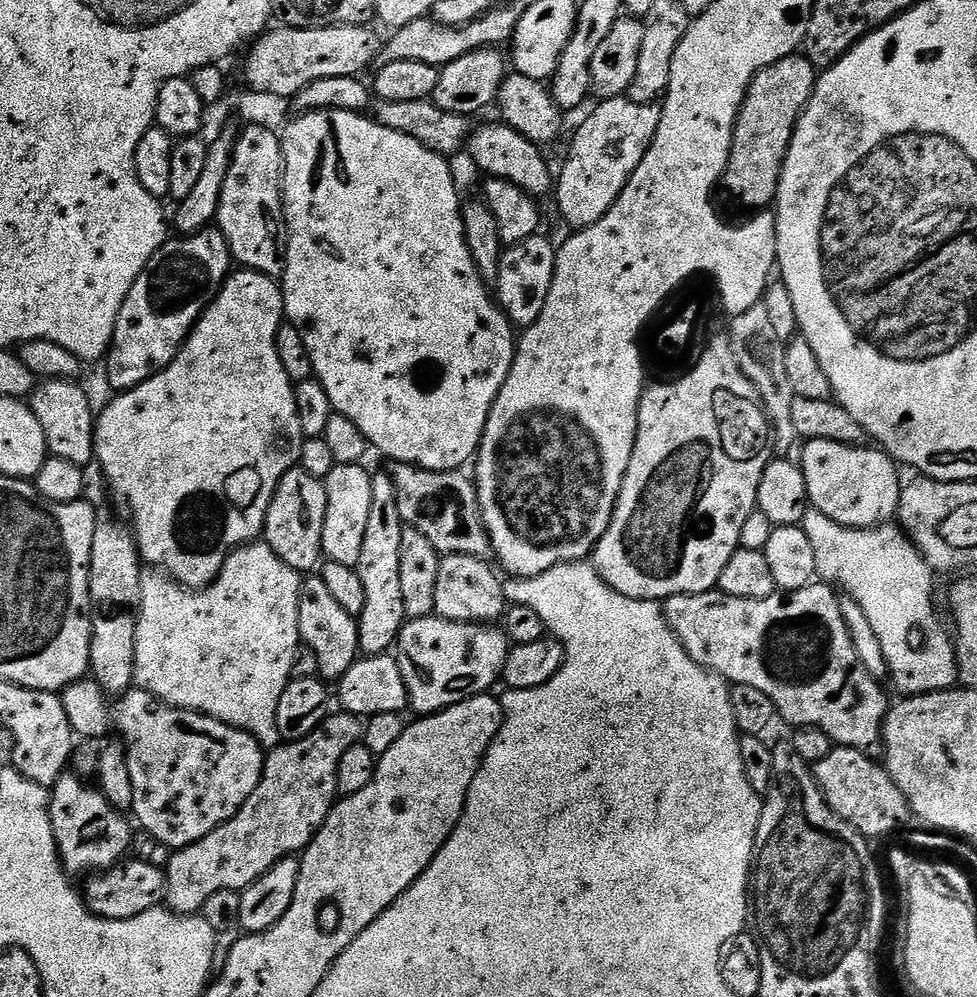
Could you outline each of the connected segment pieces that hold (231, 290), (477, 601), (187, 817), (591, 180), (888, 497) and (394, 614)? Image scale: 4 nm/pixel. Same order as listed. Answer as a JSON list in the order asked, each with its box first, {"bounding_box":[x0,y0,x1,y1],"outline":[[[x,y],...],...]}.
[{"bounding_box":[94,270,306,590],"outline":[[[236,270],[229,276],[228,281],[220,288],[220,293],[212,299],[206,311],[200,315],[199,320],[196,321],[196,327],[193,328],[188,339],[184,341],[184,347],[181,348],[178,355],[175,356],[168,365],[162,369],[158,374],[151,376],[146,382],[142,382],[136,388],[129,388],[121,391],[104,409],[99,409],[96,416],[96,455],[94,457],[95,463],[100,463],[100,468],[104,471],[104,476],[108,479],[108,484],[112,487],[112,492],[120,500],[125,500],[128,503],[128,508],[132,511],[132,520],[130,519],[131,527],[134,529],[134,535],[140,546],[140,558],[145,565],[159,566],[172,579],[177,580],[179,584],[184,585],[185,588],[199,590],[208,587],[208,585],[215,582],[218,574],[222,570],[222,566],[226,562],[226,558],[235,552],[237,548],[244,547],[245,544],[253,543],[263,533],[264,523],[266,522],[266,514],[268,507],[272,501],[274,490],[278,486],[278,482],[288,473],[291,468],[297,467],[300,463],[300,451],[306,439],[302,426],[298,422],[298,406],[296,405],[296,389],[294,381],[288,377],[286,370],[282,370],[282,358],[278,358],[278,350],[276,349],[276,335],[280,329],[280,325],[285,323],[286,317],[284,314],[284,294],[281,285],[277,283],[271,276],[263,276],[261,272],[253,272],[251,270]]]},{"bounding_box":[434,555,506,624],"outline":[[[445,555],[438,566],[438,586],[434,589],[435,615],[467,624],[499,621],[506,611],[504,585],[501,577],[496,577],[497,569],[488,562],[479,556]]]},{"bounding_box":[112,687,265,850],"outline":[[[133,687],[117,700],[120,701],[112,708],[112,724],[120,728],[124,735],[122,743],[128,752],[130,778],[134,782],[131,815],[134,820],[136,816],[135,823],[140,823],[155,843],[165,844],[171,850],[189,848],[238,814],[264,776],[265,749],[249,732],[223,724],[202,712],[162,706],[161,701],[143,688]]]},{"bounding_box":[554,95,660,230],"outline":[[[627,95],[600,100],[597,105],[581,122],[568,161],[554,184],[556,208],[572,230],[594,226],[614,206],[651,146],[660,121],[660,108],[656,104],[639,104]]]},{"bounding_box":[798,440,902,528],"outline":[[[810,440],[803,447],[798,463],[806,478],[809,505],[815,511],[847,528],[877,528],[897,515],[902,499],[901,469],[887,452],[876,446],[829,440]]]},{"bounding_box":[355,471,406,656],"outline":[[[387,471],[376,472],[372,478],[372,501],[370,502],[370,519],[366,521],[366,539],[362,542],[362,555],[358,557],[355,569],[358,574],[358,578],[362,578],[362,587],[366,590],[366,606],[362,610],[362,614],[358,618],[360,626],[360,650],[365,656],[383,656],[393,651],[396,639],[400,637],[400,631],[404,629],[406,623],[406,606],[402,606],[402,578],[399,572],[402,571],[402,534],[405,530],[405,522],[402,518],[402,514],[398,510],[398,494],[396,493],[396,487],[392,481],[391,475]]]}]

